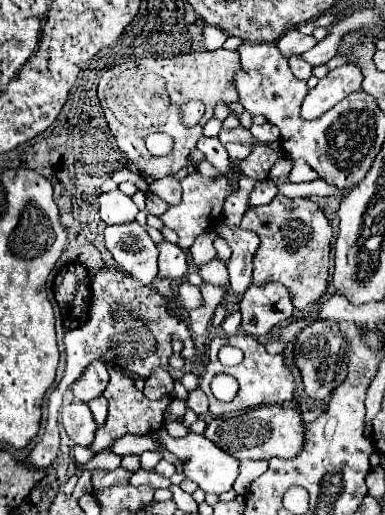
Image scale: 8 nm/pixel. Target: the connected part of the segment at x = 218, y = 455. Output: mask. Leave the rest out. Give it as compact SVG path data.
M159 429L159 435L161 435L165 447L167 447L177 459L181 459L185 477L191 479L191 481L195 481L205 493L217 493L217 495L219 495L219 493L229 491L229 489L233 487L233 483L235 483L239 473L239 461L233 459L231 455L227 455L225 451L217 449L207 437L197 435L197 433L189 433L189 435L183 437L183 439L171 439L165 429Z

